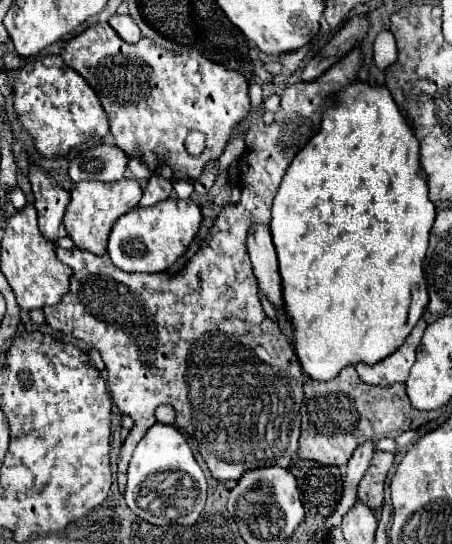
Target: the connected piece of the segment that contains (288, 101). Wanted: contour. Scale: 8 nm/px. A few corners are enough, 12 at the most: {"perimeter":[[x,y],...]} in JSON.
{"perimeter":[[360,46],[234,128],[240,202],[184,272],[62,250],[54,330],[134,420],[186,416],[218,482],[292,464],[302,368],[246,252]]}

